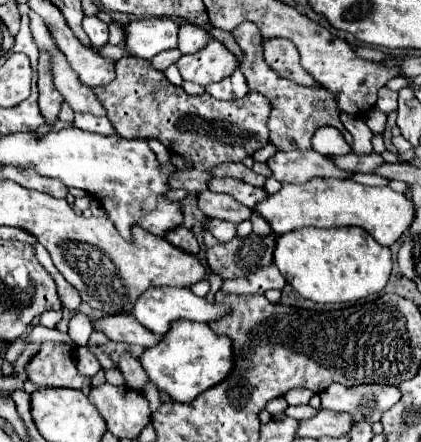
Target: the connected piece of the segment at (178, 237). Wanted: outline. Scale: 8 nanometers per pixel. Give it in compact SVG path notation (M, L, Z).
M177 226L177 228L169 230L169 232L165 234L165 240L167 240L169 244L177 246L177 248L183 250L183 252L189 252L189 254L197 254L197 252L199 252L199 244L197 244L193 232L187 230L187 228L183 228L183 226Z

